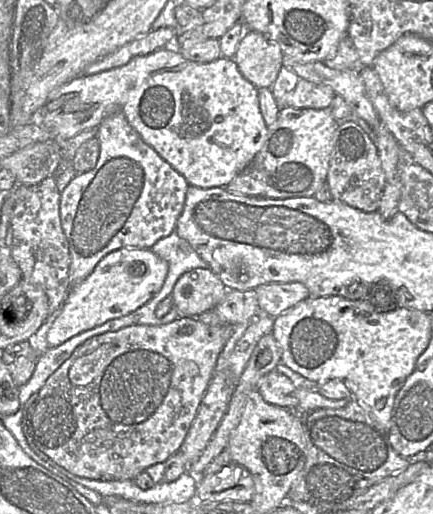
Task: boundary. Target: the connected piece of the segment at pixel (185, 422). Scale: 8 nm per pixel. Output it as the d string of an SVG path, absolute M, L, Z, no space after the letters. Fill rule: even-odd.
M180 317L179 319L160 326L134 325L116 332L108 332L88 339L79 345L60 367L46 380L41 389L31 395L25 403L22 414L22 430L27 442L37 447L53 462L76 476L101 481L133 480L148 467L165 462L179 451L188 430L197 414L202 398L215 374L215 365L219 354L232 336L235 325L226 323L212 327L204 324L198 318ZM81 356L95 357L97 375L86 386L75 386L71 383L68 374L72 364Z

